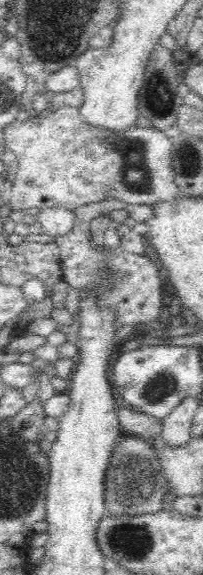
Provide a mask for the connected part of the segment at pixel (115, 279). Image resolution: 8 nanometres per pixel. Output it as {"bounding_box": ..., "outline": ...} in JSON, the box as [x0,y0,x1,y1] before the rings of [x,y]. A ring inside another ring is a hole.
{"bounding_box":[53,221,166,328],"outline":[[[76,221],[73,227],[62,236],[53,236],[53,242],[59,247],[59,266],[63,282],[75,289],[83,300],[90,292],[95,296],[99,308],[109,308],[115,314],[115,328],[136,326],[142,323],[165,323],[166,312],[162,307],[160,265],[146,255],[136,255],[115,248],[110,251],[106,245],[98,245],[91,235],[90,224]]]}

